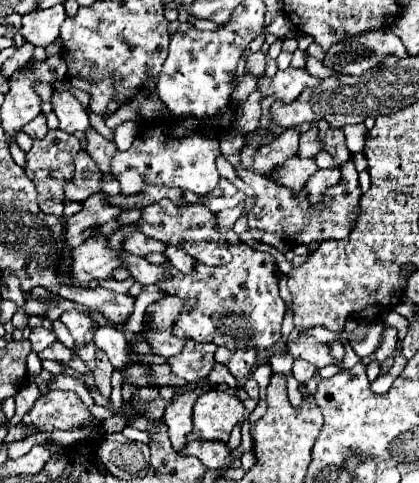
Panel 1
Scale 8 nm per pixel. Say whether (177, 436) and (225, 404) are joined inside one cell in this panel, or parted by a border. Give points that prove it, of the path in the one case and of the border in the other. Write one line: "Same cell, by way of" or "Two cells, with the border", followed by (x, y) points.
Two cells, with the border (187, 441), (187, 435), (193, 430), (192, 414), (194, 402), (198, 396), (201, 396), (204, 392), (209, 392), (212, 388)

